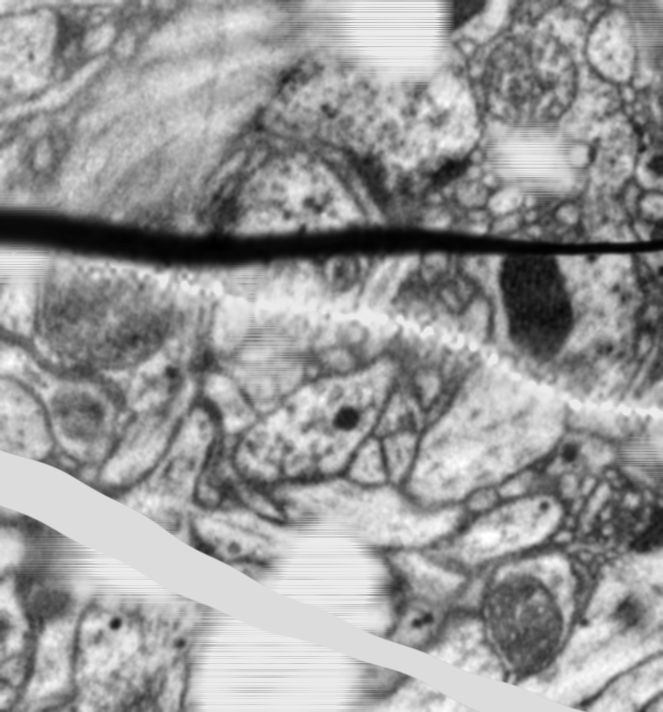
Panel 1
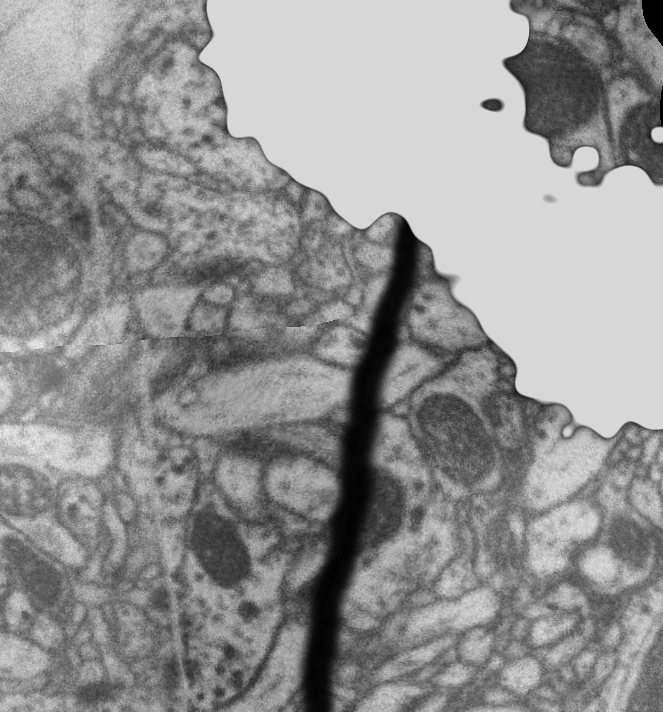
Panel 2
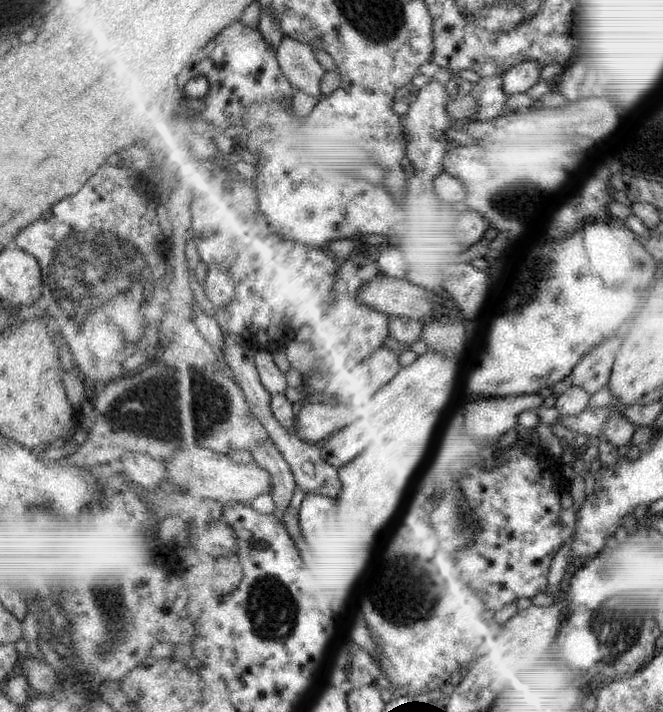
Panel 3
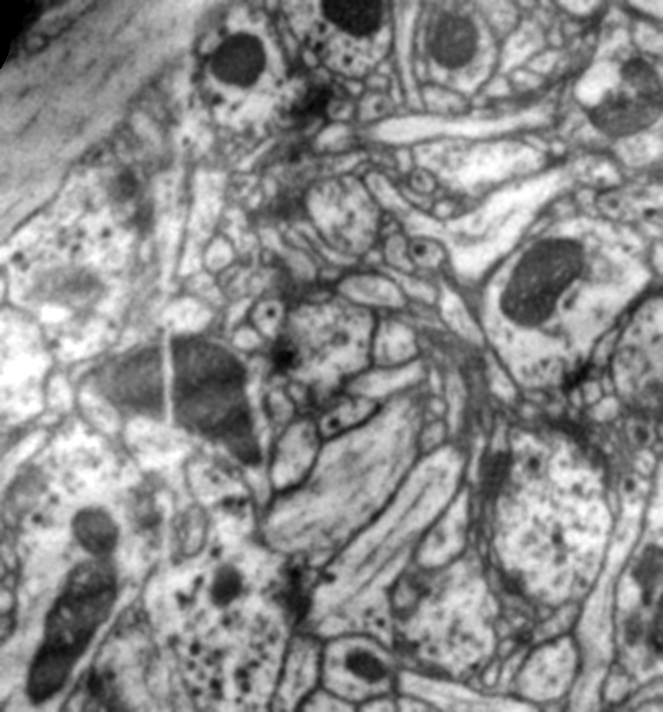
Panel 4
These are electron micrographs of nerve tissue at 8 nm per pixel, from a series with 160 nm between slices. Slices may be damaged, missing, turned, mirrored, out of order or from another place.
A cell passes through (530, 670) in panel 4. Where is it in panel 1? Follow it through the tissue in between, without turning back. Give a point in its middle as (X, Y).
(626, 697)

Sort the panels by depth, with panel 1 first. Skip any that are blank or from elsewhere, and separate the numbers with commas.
1, 2, 3, 4

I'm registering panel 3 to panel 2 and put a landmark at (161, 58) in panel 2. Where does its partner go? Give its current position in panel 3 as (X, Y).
(250, 63)

